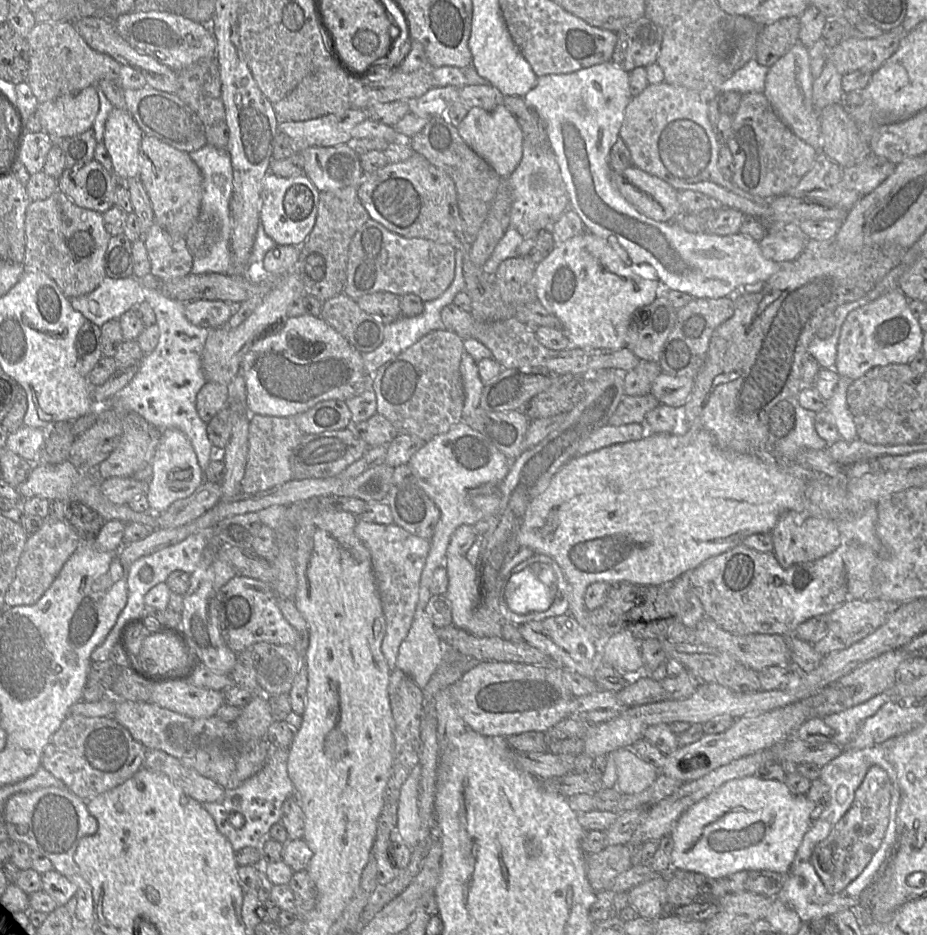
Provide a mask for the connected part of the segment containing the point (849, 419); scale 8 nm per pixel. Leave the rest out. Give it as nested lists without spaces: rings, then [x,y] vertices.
[[[839,377],[833,395],[826,401],[826,409],[833,417],[842,440],[853,441],[858,438],[853,417],[847,406],[847,389],[854,380]]]

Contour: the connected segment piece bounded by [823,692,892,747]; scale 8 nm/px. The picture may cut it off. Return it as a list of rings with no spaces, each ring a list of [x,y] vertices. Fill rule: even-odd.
[[[881,693],[862,704],[823,717],[826,725],[833,730],[833,741],[843,747],[846,746],[854,737],[860,725],[891,699],[890,693]]]

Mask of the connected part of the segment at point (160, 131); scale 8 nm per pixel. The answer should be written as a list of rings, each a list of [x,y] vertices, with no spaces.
[[[146,85],[140,89],[123,90],[123,97],[126,110],[144,135],[153,136],[186,153],[196,151],[207,143],[203,122],[176,93],[164,92]]]

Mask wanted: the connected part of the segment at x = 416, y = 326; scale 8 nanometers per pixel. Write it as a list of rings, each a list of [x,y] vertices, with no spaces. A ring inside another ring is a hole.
[[[456,250],[455,262],[456,266],[454,280],[441,296],[434,300],[424,302],[424,309],[421,314],[413,317],[401,316],[394,322],[386,324],[384,328],[384,339],[380,346],[370,353],[362,353],[363,362],[368,373],[374,375],[382,365],[400,355],[423,336],[429,332],[444,328],[441,319],[442,309],[453,303],[453,299],[457,293],[460,291],[465,291],[466,283],[463,274],[463,253],[460,250]]]

